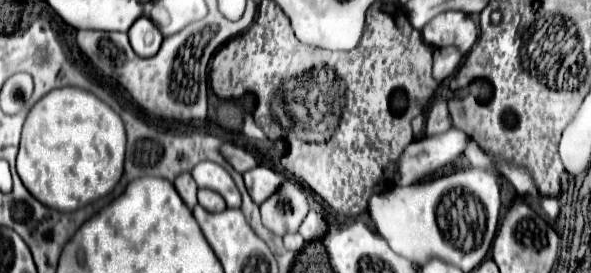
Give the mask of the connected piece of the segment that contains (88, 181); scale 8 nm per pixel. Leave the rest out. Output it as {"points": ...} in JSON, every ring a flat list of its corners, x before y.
{"points":[[53,89,33,105,25,119,17,173,43,205,75,211,113,191,123,175,125,143,123,121,107,103,85,89]]}

